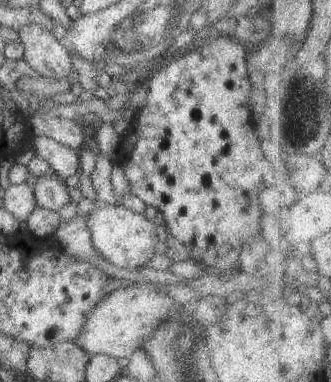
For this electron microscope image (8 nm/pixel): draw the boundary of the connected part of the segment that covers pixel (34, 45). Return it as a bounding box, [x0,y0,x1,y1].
[19,26,74,80]

